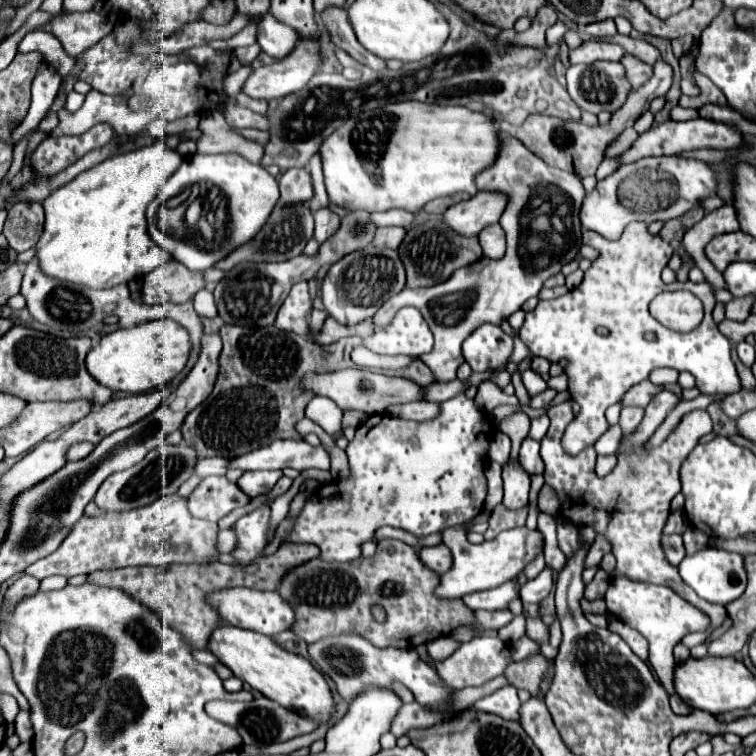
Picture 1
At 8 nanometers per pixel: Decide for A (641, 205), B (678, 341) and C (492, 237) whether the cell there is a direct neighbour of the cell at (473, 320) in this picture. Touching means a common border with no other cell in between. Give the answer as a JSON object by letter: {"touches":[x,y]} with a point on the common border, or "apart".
{"A":{"touches":[580,210]},"B":{"touches":[581,237]},"C":{"touches":[505,240]}}

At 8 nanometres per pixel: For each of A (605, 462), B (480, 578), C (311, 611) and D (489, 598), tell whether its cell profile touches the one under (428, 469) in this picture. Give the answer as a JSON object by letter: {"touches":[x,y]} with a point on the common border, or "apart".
{"A":"apart","B":{"touches":[454,526]},"C":{"touches":[339,562]},"D":"apart"}

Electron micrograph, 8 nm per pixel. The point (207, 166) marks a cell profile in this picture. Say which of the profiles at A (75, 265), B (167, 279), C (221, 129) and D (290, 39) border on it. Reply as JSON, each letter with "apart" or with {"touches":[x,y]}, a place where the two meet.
{"A":{"touches":[149,203]},"B":{"touches":[185,265]},"C":{"touches":[230,152]},"D":"apart"}

